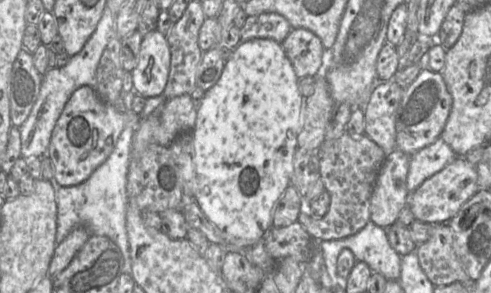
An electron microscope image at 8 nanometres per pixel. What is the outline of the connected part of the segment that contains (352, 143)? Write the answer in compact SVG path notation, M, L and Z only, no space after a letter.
M345 132L335 140L324 140L318 149L320 177L330 194L330 205L323 217L313 217L305 208L299 222L315 242L343 239L356 234L370 221L370 201L374 185L386 158L384 150L365 133L350 135Z

